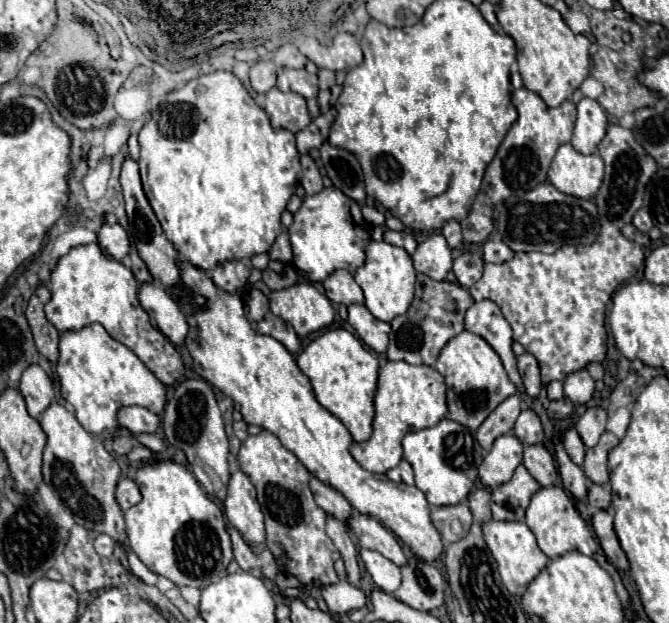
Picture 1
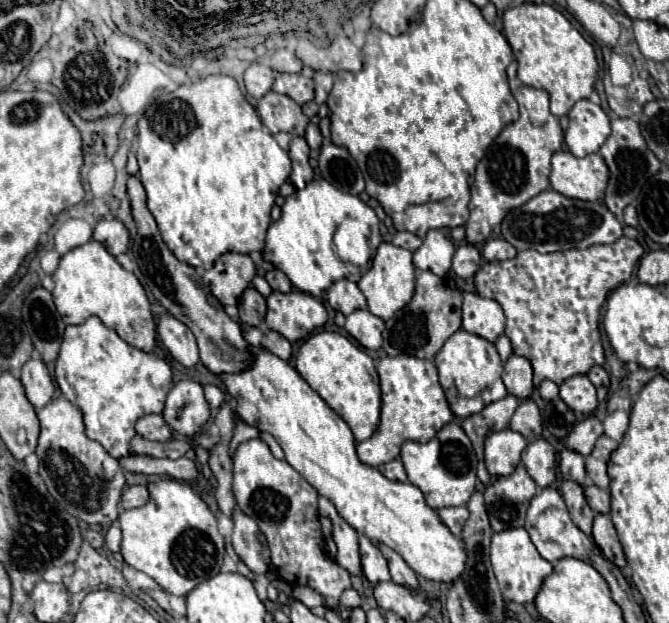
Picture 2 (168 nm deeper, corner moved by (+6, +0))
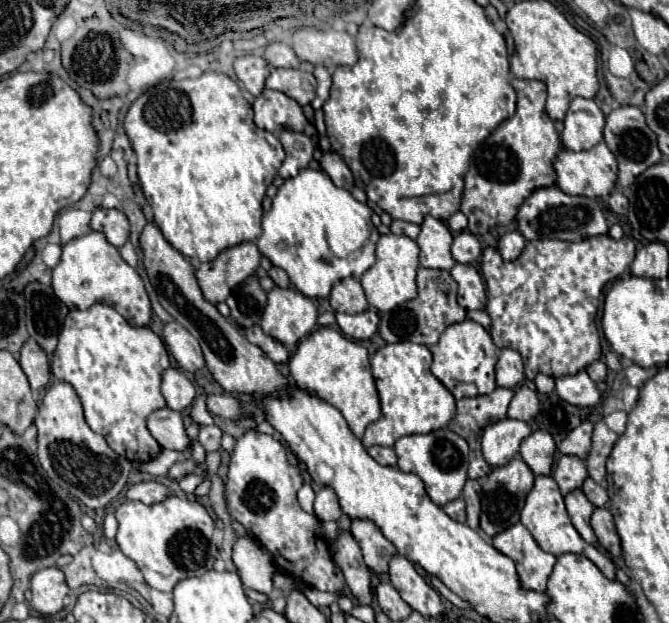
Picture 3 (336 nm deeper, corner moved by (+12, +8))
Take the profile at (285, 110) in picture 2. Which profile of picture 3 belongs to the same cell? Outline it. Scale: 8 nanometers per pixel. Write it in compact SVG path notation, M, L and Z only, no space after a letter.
M264 90L252 104L254 108L254 124L262 130L268 130L272 134L280 130L294 130L302 132L306 126L306 116L296 104L296 100L288 98L282 92L276 90Z

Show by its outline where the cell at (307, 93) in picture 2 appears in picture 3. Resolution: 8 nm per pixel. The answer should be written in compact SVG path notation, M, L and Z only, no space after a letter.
M272 68L266 88L284 92L300 106L306 106L316 96L316 78L310 72L294 70L294 68Z

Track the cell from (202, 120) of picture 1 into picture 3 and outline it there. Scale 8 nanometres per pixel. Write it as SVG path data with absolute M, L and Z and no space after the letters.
M204 72L200 78L186 78L186 80L164 80L156 86L152 86L150 90L146 90L128 110L126 118L124 118L124 130L130 138L130 144L138 156L138 178L140 178L140 186L144 190L144 198L152 204L154 208L154 222L156 226L162 230L164 238L178 250L182 252L184 256L190 256L190 258L198 258L200 262L210 262L214 260L222 250L226 248L232 248L236 244L242 244L242 242L254 242L260 234L262 234L262 228L260 228L260 220L262 220L262 200L266 196L266 188L268 184L274 180L278 168L282 166L282 160L284 160L284 150L282 150L282 144L280 140L270 134L270 132L264 132L264 130L258 130L254 126L254 120L252 120L252 106L244 100L238 84L228 78L226 74L218 74L218 72Z

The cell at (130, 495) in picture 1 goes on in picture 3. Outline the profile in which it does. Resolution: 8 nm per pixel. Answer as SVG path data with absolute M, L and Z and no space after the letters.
M154 480L132 484L126 492L128 500L138 500L138 502L144 502L144 504L156 504L156 502L162 502L164 498L168 498L168 496L172 496L172 490L166 488L160 482L154 482Z

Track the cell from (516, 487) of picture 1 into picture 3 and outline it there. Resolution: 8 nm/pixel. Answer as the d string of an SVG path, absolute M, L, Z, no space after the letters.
M516 456L504 466L494 468L484 480L482 480L482 514L480 514L480 528L488 536L496 536L504 532L506 528L520 522L520 510L524 508L524 500L528 492L534 486L534 474L528 468L528 464Z

